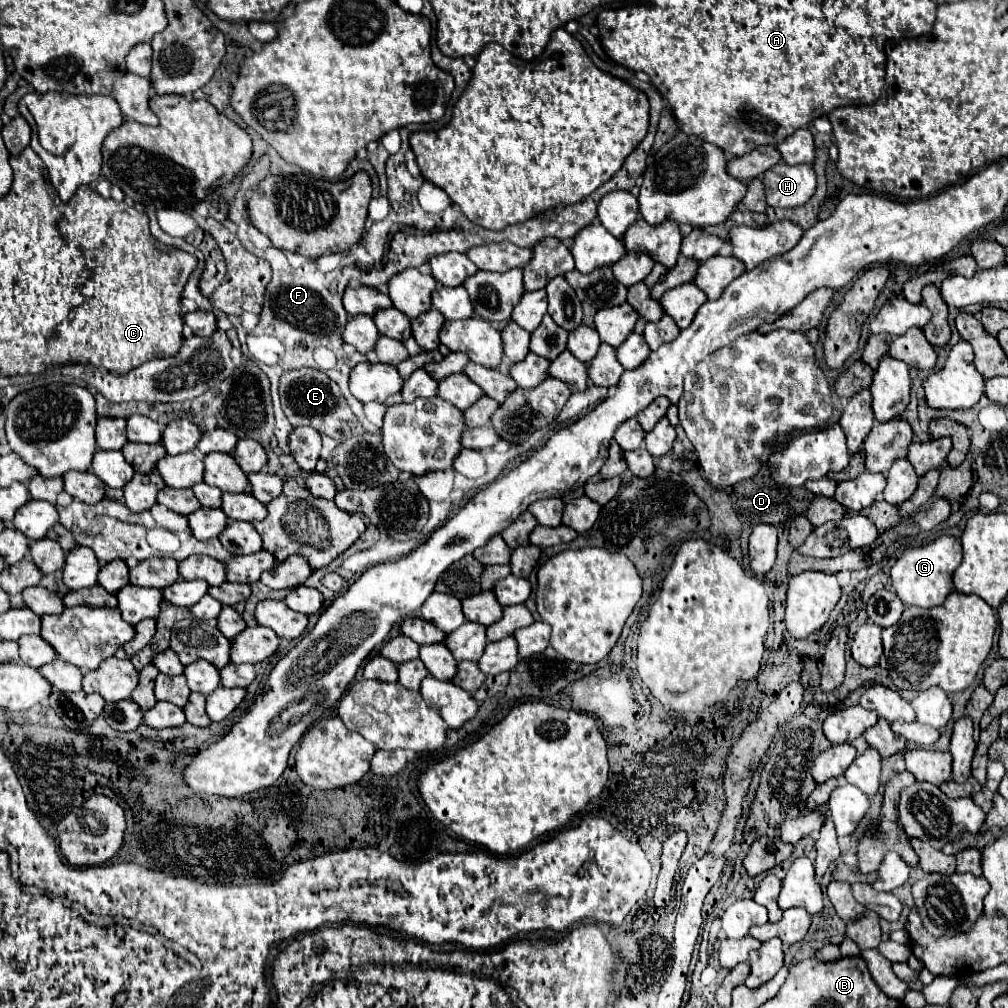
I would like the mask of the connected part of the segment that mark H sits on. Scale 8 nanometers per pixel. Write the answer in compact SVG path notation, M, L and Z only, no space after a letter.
M777 163L763 173L765 199L769 207L799 207L815 193L815 171L809 163L787 165Z

